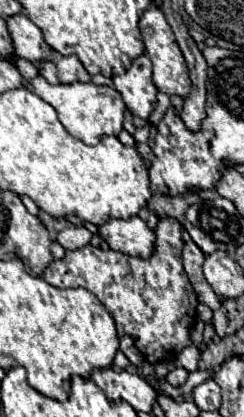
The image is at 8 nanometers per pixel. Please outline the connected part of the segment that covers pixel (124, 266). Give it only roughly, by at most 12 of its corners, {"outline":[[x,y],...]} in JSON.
{"outline":[[162,217],[148,259],[92,245],[42,279],[84,287],[148,363],[190,341],[198,299],[182,225]]}

